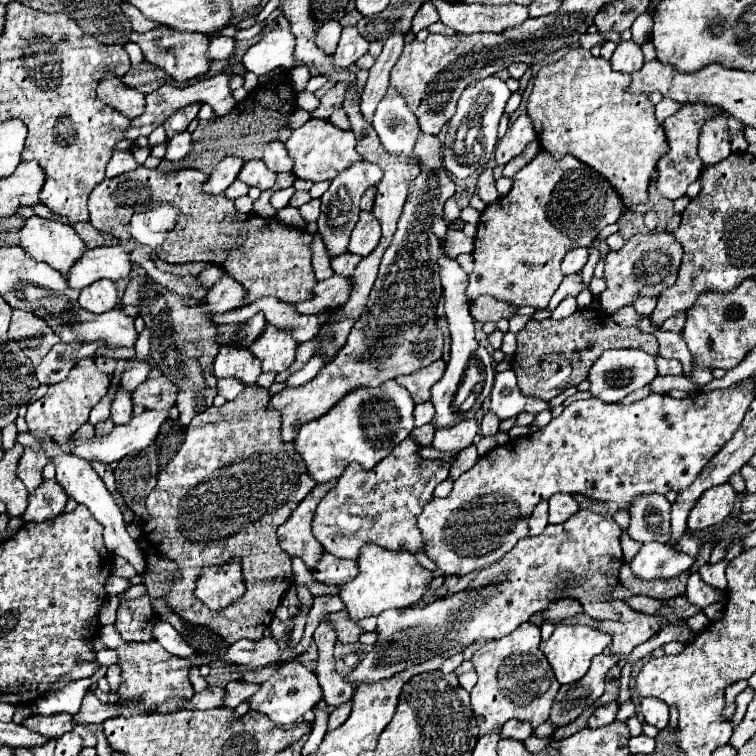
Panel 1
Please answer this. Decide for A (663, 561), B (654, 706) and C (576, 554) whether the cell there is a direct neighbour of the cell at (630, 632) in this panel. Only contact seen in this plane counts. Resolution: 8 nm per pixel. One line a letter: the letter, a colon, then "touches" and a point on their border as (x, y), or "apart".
A: apart
B: apart
C: touches (614, 608)

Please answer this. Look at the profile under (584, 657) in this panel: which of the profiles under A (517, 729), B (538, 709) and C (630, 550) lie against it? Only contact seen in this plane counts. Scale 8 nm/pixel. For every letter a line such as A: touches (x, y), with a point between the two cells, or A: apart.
A: apart
B: touches (549, 663)
C: apart

